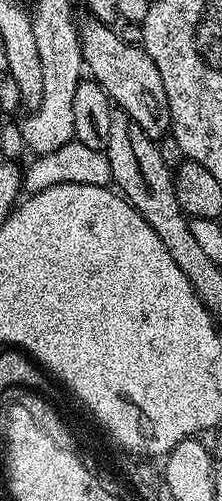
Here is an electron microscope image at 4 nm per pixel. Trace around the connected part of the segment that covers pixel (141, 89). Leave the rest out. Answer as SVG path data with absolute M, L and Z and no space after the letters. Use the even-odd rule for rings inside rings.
M91 18L85 19L85 24L79 25L80 44L84 47L84 66L85 69L100 84L102 90L106 92L111 103L117 109L119 107L129 117L131 123L142 126L151 140L159 141L160 136L167 137L172 127L170 118L170 102L166 102L166 86L162 86L162 74L158 74L158 66L154 66L152 59L144 53L143 47L127 44L118 33L115 27L104 24L101 20Z

